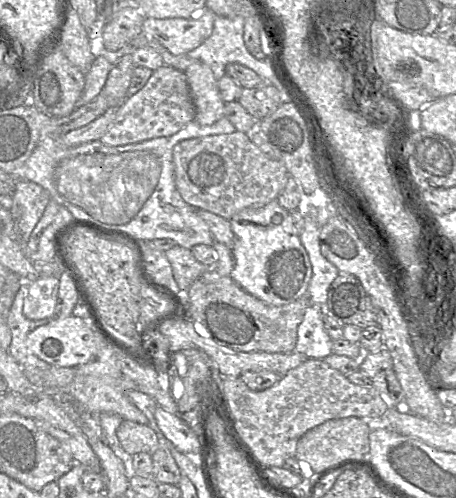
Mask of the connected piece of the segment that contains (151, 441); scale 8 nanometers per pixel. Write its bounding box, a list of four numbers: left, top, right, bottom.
[116,420,160,455]

